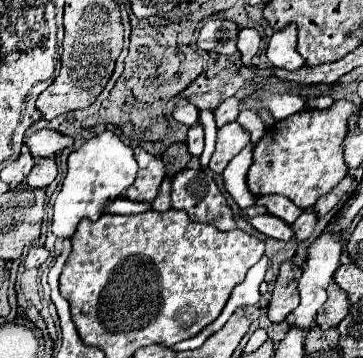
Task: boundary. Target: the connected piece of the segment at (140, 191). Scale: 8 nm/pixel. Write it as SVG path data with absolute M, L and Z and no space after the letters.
M135 148L135 160L139 164L139 174L137 180L127 188L125 198L133 202L153 202L159 184L165 178L165 164L143 148Z

